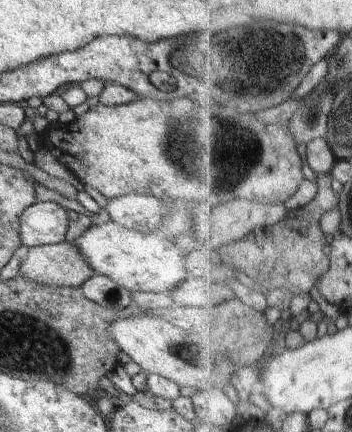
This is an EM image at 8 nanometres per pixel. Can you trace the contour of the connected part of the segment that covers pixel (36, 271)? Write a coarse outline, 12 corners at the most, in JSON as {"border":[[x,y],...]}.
{"border":[[75,241],[33,246],[25,279],[80,288],[96,272]]}

